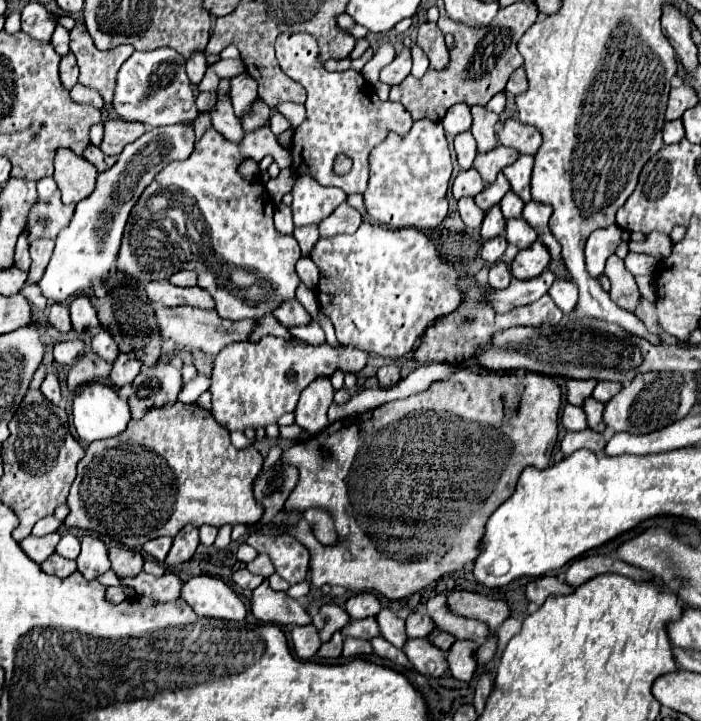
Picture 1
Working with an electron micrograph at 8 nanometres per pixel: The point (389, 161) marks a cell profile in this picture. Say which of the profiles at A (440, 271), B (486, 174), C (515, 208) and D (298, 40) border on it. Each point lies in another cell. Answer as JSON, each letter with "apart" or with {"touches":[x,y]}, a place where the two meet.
{"A":{"touches":[396,227]},"B":"apart","C":"apart","D":{"touches":[377,146]}}

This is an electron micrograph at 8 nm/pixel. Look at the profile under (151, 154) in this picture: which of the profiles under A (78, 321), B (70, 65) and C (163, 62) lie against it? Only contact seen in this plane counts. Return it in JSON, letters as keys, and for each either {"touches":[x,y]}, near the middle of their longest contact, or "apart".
{"A":{"touches":[77,295]},"B":"apart","C":{"touches":[165,125]}}

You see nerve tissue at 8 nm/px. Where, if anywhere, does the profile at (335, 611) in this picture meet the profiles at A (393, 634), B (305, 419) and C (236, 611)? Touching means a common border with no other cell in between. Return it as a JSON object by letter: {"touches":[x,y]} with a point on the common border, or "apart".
{"A":"apart","B":"apart","C":"apart"}

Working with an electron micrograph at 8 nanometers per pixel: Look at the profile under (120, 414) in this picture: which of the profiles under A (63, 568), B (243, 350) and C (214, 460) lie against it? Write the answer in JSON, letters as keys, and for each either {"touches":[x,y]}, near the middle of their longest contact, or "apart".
{"A":"apart","B":"apart","C":{"touches":[109,436]}}

